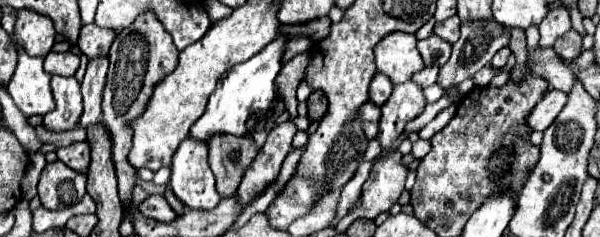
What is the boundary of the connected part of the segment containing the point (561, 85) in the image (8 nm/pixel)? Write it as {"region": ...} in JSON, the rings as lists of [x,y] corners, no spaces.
{"region":[[[540,49],[534,55],[528,55],[528,61],[532,63],[530,73],[542,75],[550,87],[560,89],[564,93],[570,93],[570,89],[576,83],[576,77],[572,71],[558,59],[554,49]]]}

